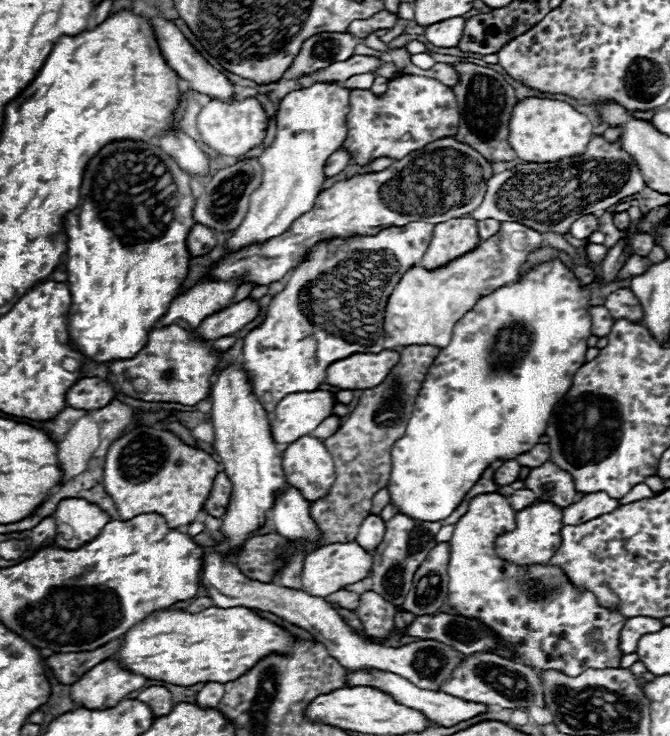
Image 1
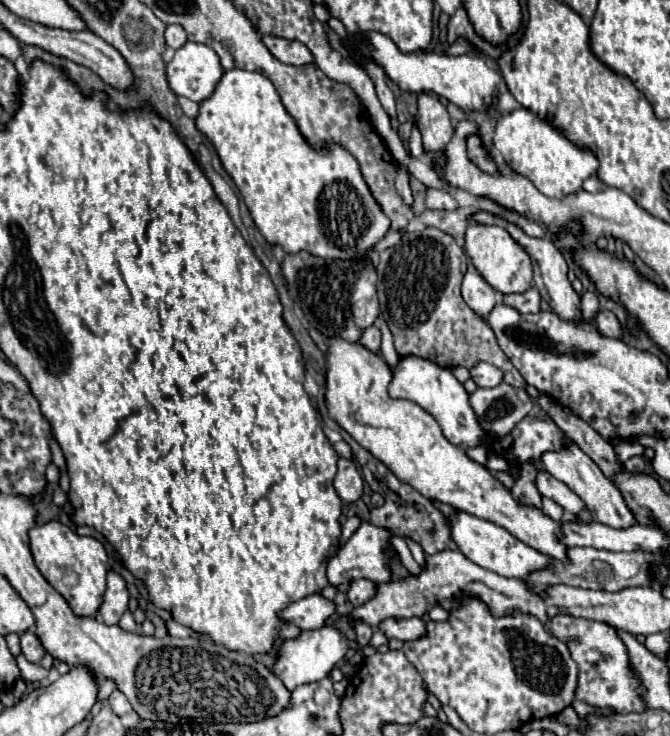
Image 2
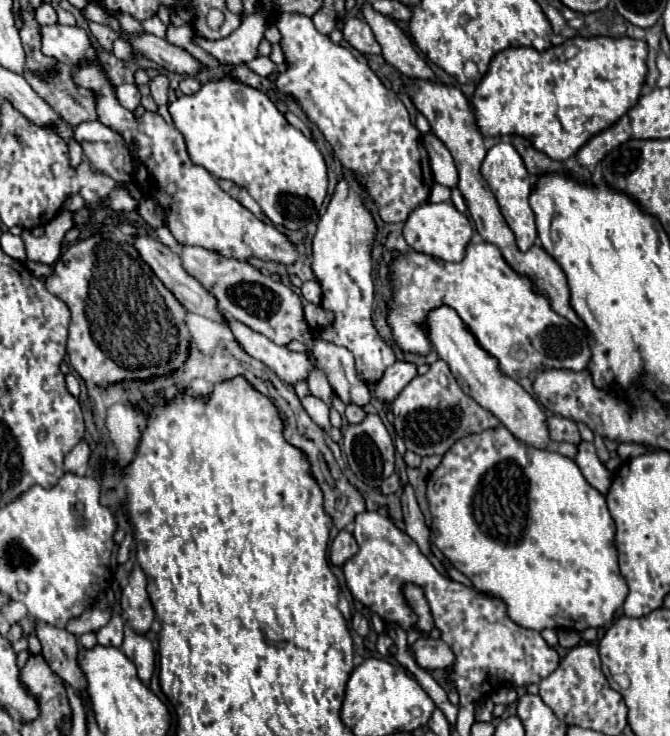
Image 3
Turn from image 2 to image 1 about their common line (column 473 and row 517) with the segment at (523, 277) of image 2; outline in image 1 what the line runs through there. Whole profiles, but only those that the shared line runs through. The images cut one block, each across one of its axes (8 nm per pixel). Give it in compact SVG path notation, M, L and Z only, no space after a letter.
M234 362L218 372L218 380L210 388L212 414L210 422L214 426L214 450L222 458L222 468L232 482L232 496L228 512L224 514L224 534L230 540L230 550L236 550L256 528L264 522L264 512L274 504L274 490L284 488L286 476L282 470L282 452L270 434L268 412L256 400L252 392L250 378L246 370L238 368Z

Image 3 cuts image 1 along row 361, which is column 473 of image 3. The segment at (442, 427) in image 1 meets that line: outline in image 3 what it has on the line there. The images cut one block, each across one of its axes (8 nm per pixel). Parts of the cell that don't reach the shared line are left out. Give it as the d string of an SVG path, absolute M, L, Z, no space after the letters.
M500 426L496 430L484 430L482 434L472 434L472 436L466 436L464 440L458 440L444 454L442 464L430 474L426 496L428 496L428 504L430 504L430 514L432 514L432 534L434 534L436 548L450 560L450 564L458 572L462 572L474 584L474 588L478 588L480 592L484 592L492 598L502 600L506 604L510 620L516 622L518 626L538 630L538 632L542 632L544 628L570 628L570 630L584 632L586 628L608 626L612 622L616 610L624 604L624 600L628 596L628 586L618 570L618 552L614 548L614 534L616 534L614 520L608 512L606 498L600 496L600 492L596 492L596 488L592 488L584 480L584 476L574 460L560 456L558 452L552 452L552 450L528 448L522 442L518 442L504 426Z

